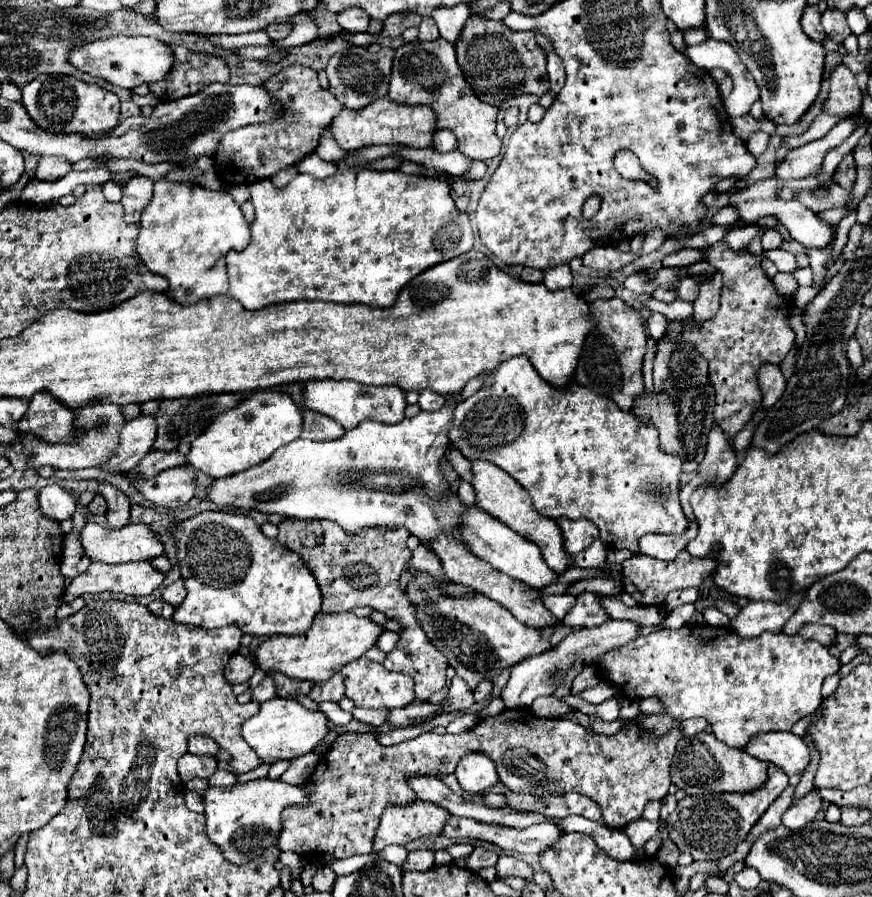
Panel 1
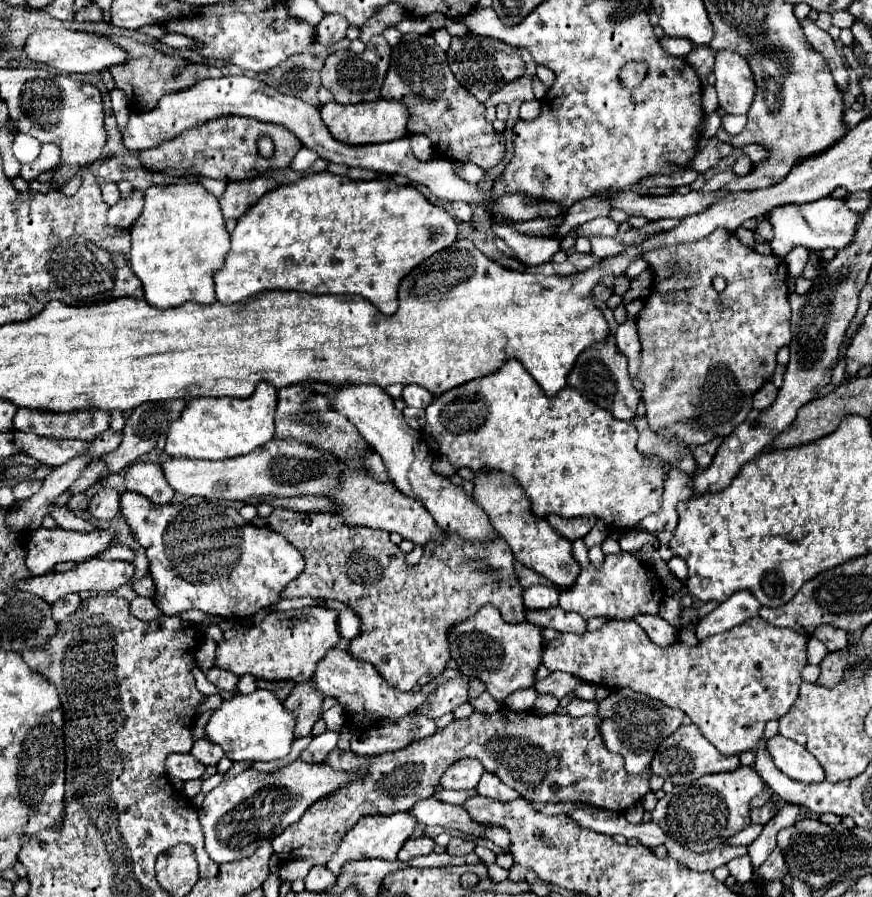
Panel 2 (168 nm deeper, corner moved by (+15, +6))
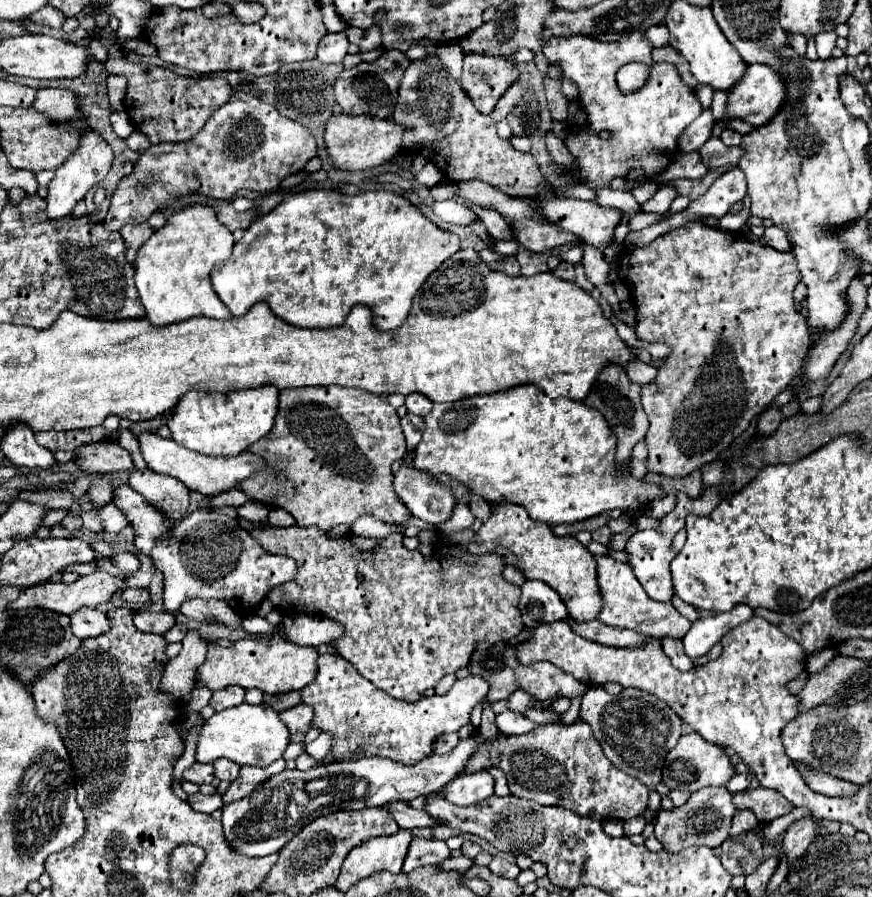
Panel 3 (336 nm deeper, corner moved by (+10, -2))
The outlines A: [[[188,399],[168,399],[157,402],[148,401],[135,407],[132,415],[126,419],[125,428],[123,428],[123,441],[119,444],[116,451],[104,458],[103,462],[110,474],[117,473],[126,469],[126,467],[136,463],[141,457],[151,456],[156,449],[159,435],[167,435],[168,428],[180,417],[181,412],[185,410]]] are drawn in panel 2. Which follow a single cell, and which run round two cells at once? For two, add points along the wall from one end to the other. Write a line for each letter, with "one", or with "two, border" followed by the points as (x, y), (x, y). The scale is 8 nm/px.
A: one

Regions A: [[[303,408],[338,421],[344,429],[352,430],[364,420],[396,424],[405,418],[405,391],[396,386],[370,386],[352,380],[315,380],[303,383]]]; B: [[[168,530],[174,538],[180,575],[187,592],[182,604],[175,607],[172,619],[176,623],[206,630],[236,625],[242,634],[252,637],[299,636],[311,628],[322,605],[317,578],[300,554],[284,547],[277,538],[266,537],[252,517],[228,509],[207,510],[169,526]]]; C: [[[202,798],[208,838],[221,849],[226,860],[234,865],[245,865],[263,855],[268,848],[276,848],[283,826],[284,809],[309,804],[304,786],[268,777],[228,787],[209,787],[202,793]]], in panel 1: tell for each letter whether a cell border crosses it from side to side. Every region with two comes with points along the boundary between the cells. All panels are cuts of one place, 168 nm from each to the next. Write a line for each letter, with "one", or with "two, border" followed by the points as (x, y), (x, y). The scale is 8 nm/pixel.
A: one
B: one
C: one

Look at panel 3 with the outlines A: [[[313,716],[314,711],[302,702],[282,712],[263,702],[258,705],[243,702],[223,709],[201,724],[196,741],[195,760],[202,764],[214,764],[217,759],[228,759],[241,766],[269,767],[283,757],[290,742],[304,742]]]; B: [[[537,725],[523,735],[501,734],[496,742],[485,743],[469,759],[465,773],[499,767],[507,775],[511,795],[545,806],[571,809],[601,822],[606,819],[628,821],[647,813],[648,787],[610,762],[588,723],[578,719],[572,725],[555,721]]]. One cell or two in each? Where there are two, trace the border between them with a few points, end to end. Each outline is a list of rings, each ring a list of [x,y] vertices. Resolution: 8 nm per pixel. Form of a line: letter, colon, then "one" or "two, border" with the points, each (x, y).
A: two, border (279, 712), (279, 719), (287, 728), (291, 741)
B: one

